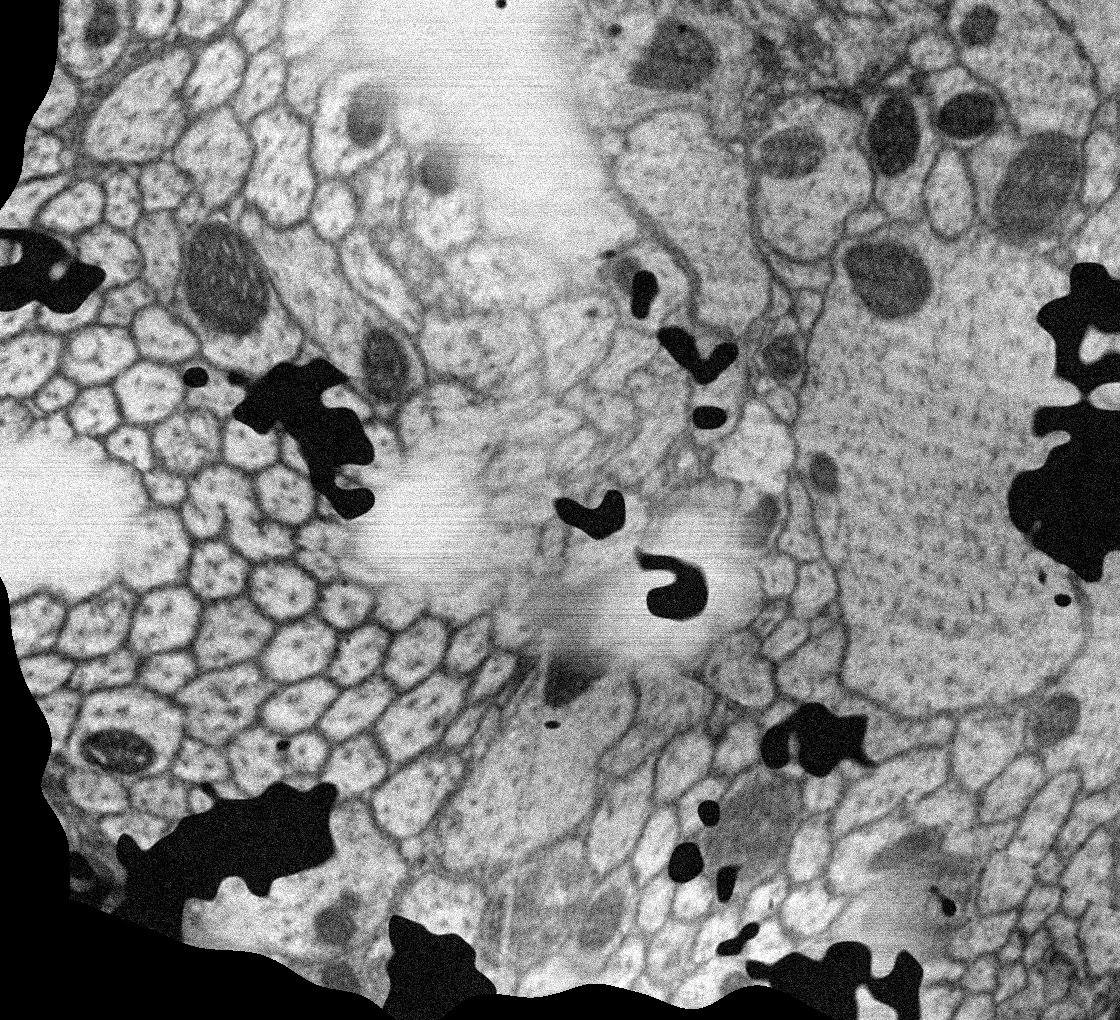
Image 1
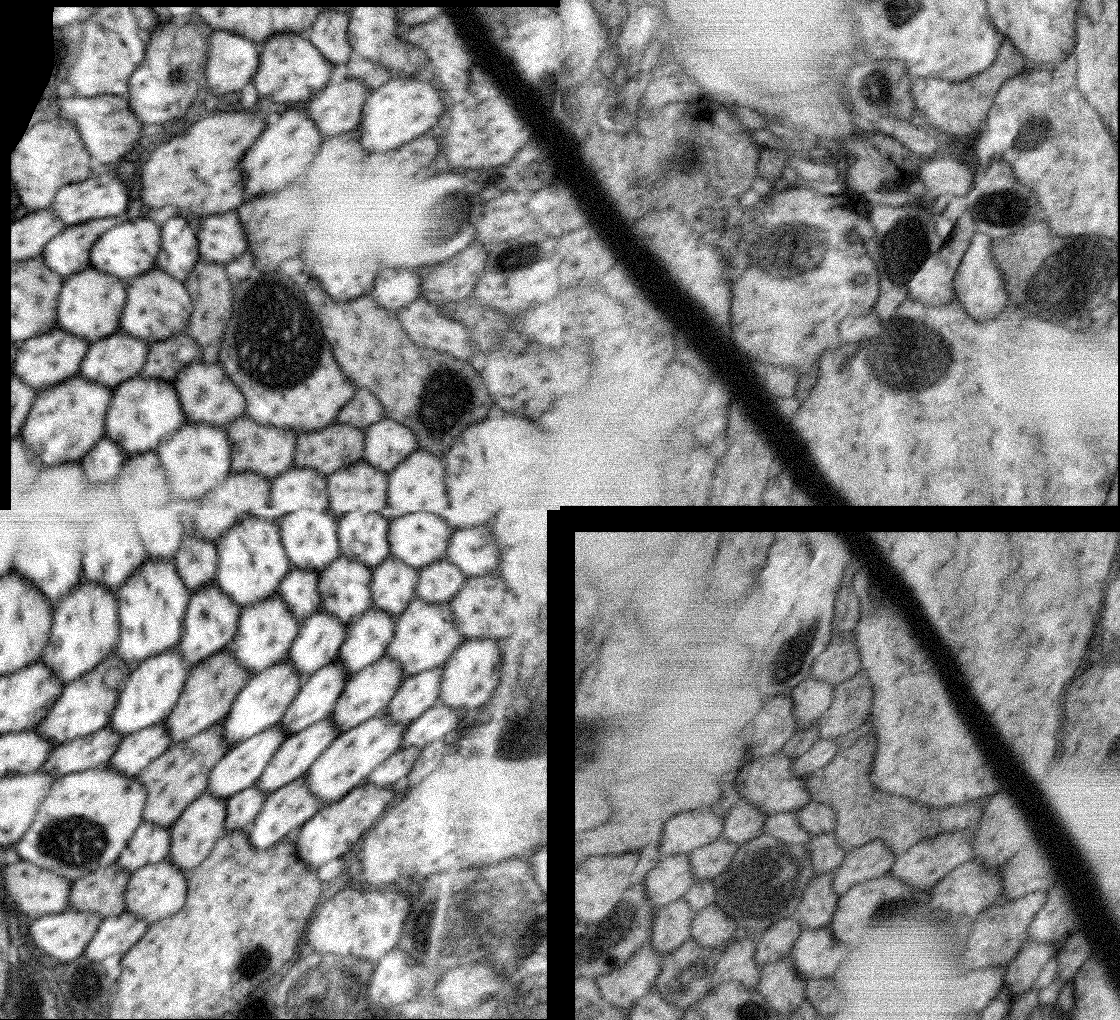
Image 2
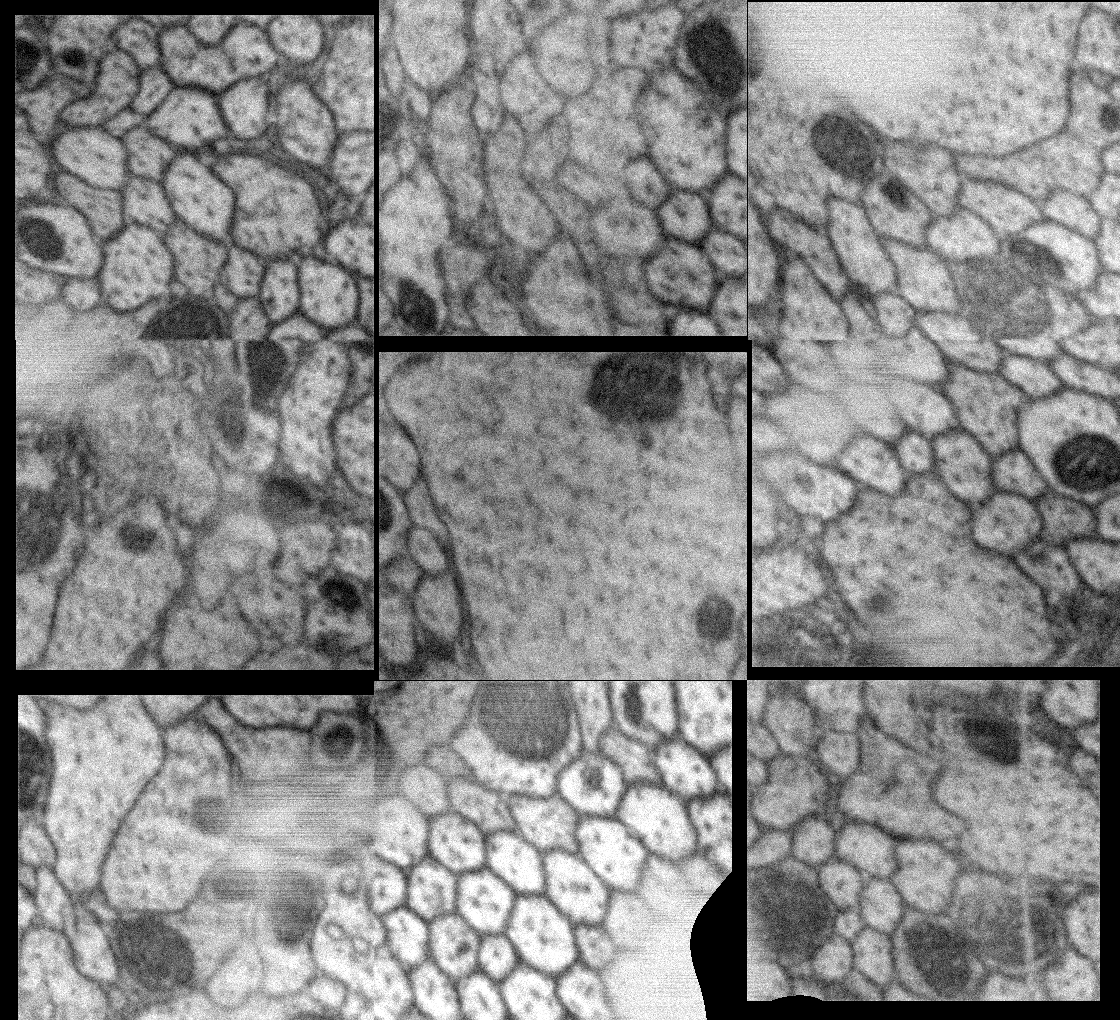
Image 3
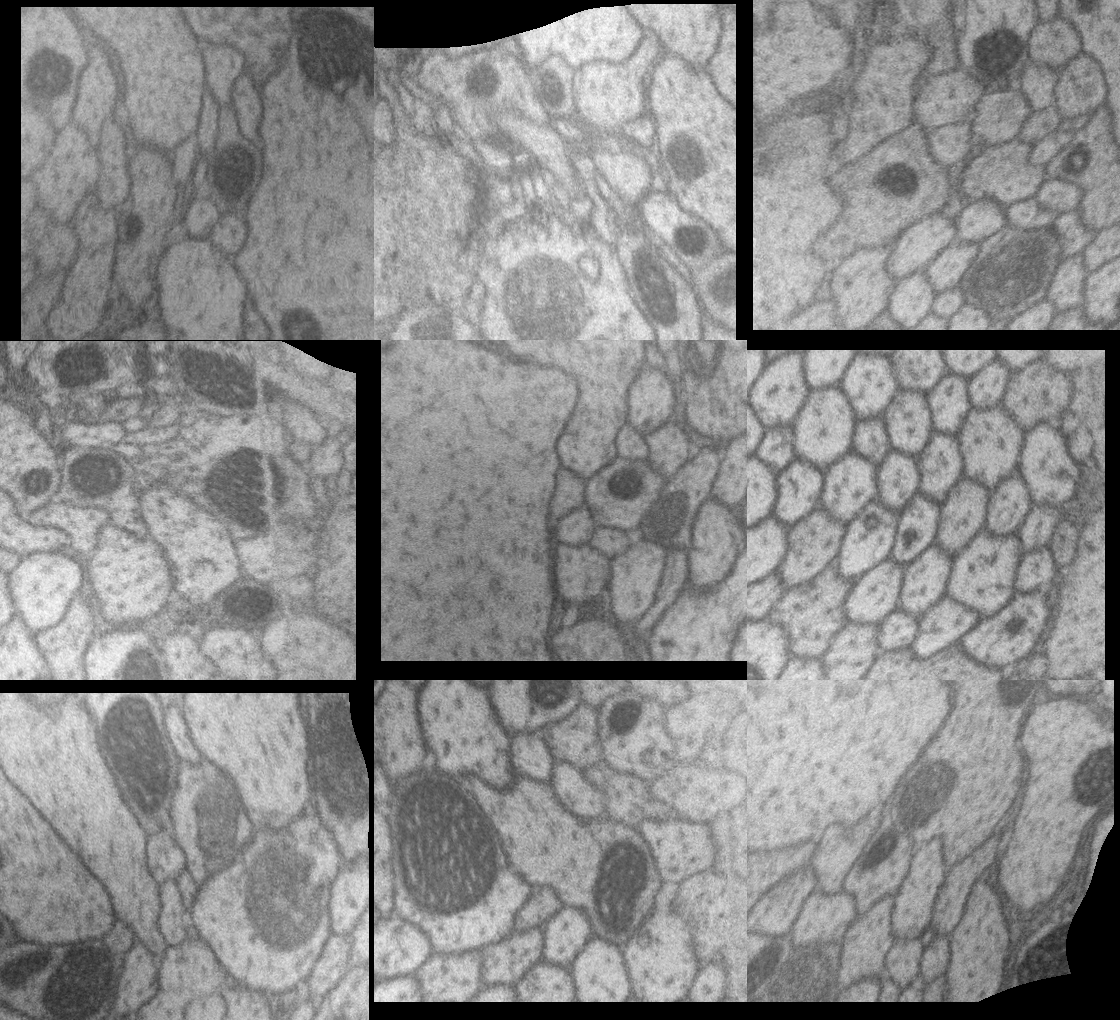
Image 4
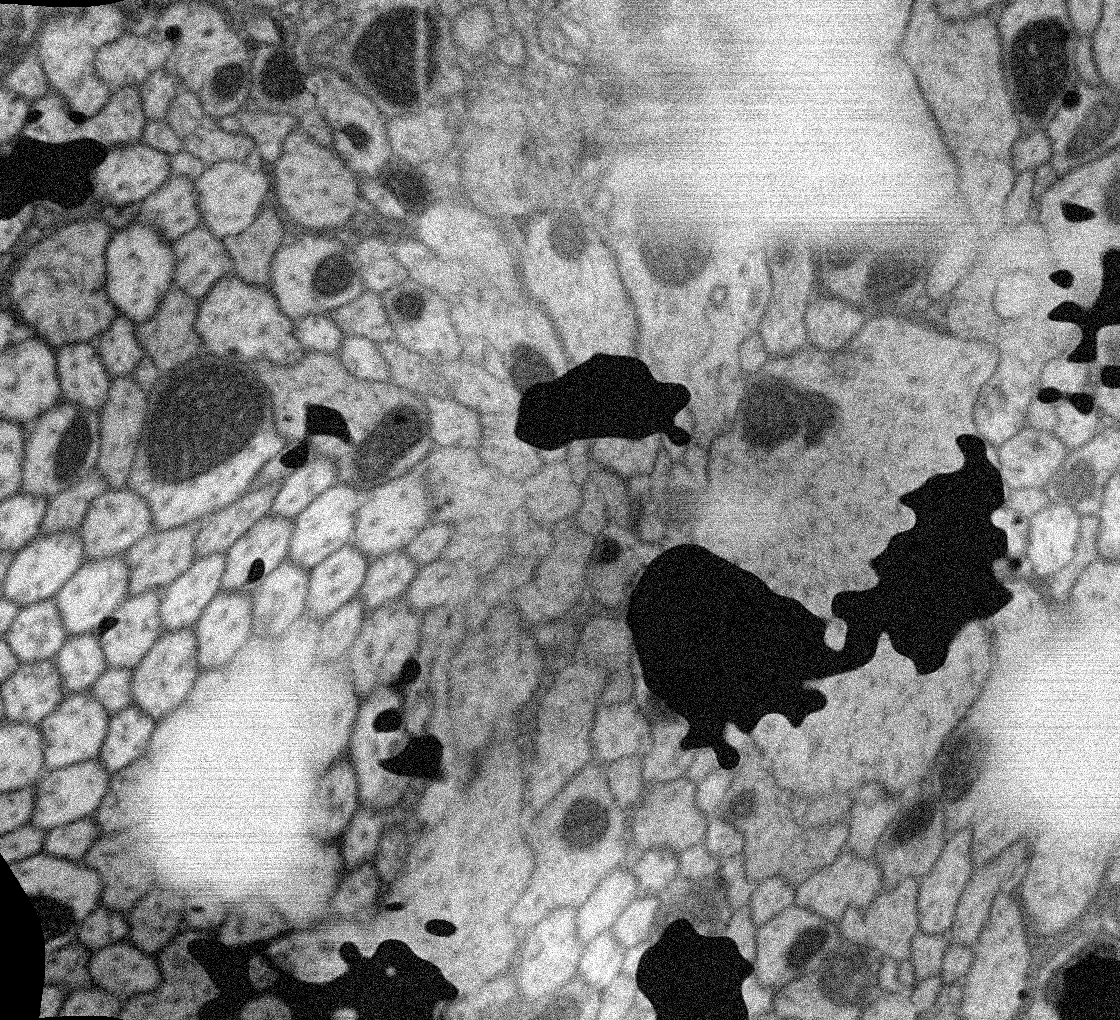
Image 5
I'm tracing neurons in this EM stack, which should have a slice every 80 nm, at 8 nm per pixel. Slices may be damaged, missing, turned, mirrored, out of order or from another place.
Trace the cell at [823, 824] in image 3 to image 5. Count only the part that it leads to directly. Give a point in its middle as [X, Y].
[658, 869]

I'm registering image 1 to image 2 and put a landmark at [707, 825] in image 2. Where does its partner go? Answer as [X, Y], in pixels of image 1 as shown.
[691, 761]

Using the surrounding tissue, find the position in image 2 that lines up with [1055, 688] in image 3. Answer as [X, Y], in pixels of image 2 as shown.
[476, 679]

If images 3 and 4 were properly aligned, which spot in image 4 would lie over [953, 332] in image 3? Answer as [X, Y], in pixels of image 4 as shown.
[858, 997]

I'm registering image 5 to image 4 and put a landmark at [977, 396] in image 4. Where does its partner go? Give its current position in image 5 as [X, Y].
[333, 632]

